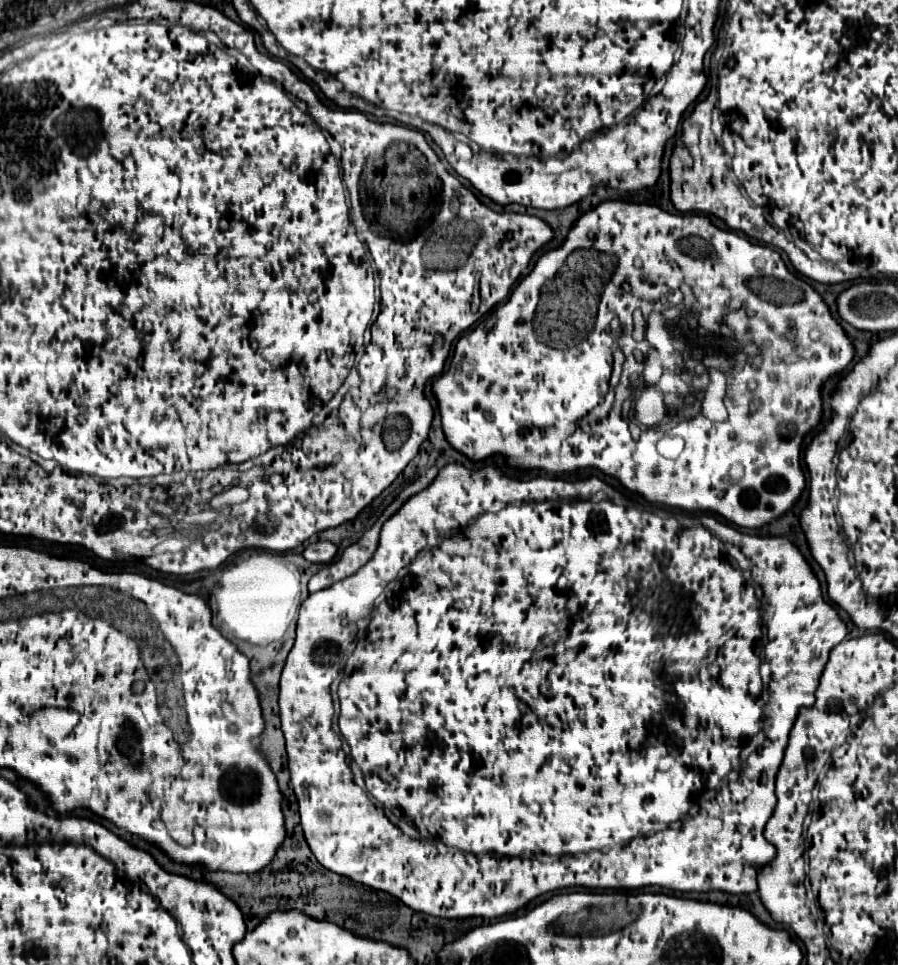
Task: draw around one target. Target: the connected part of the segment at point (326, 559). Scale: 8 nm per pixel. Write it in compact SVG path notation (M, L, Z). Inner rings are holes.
M317 540L317 542L309 544L301 554L303 554L303 558L309 560L309 562L329 564L329 562L335 558L335 554L337 554L337 546L331 544L331 542L321 542L321 540Z

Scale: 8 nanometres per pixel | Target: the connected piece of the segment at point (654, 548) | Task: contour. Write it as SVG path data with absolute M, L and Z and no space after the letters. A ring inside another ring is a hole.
M447 464L447 466L443 466L443 468L441 468L441 470L439 470L439 474L437 474L437 476L435 476L435 480L433 480L433 482L431 482L431 484L429 484L429 488L425 488L425 490L421 490L421 492L417 492L417 494L415 494L415 496L411 496L411 498L409 498L409 500L407 500L407 502L405 502L405 504L403 504L403 506L401 506L401 508L399 508L399 510L397 510L397 512L395 512L395 514L393 514L393 516L391 516L391 518L389 518L389 520L387 520L387 522L385 522L385 524L383 524L383 528L381 528L381 536L379 536L379 548L377 548L377 550L375 550L375 556L373 556L373 558L371 558L371 564L365 564L365 566L363 566L363 568L359 568L359 572L355 572L355 576L347 576L347 580L341 580L341 582L339 582L339 584L333 584L333 586L331 586L331 588L325 588L325 590L323 590L323 592L315 592L315 594L309 594L309 596L307 596L307 600L305 600L305 602L303 602L303 604L301 604L301 612L299 612L299 620L297 620L297 638L295 638L295 642L293 642L293 648L291 648L291 652L289 652L289 656L287 656L287 662L285 662L285 668L283 668L283 674L281 674L281 684L279 684L279 688L281 688L281 690L279 690L279 708L281 708L281 730L283 730L283 736L285 736L285 742L287 742L287 756L289 756L289 762L287 762L287 766L289 766L289 772L291 772L291 784L293 784L293 790L295 790L295 796L297 796L297 802L299 802L299 812L301 812L301 826L303 826L303 832L305 832L305 840L307 840L307 844L309 844L309 848L311 848L311 852L313 852L313 854L315 854L315 858L317 858L317 862L319 862L319 864L321 864L321 866L325 866L325 868L327 868L327 870L331 870L331 872L335 872L335 874L339 874L339 876L347 876L347 878L349 878L349 880L353 880L353 882L359 882L359 884L365 884L365 886L369 886L369 888L375 888L375 890L383 890L383 892L387 892L387 894L391 894L391 896L395 896L395 898L399 898L399 900L401 900L401 902L403 902L403 904L405 904L405 906L409 906L409 908L411 908L411 910L417 910L417 912L425 912L425 914L431 914L431 916L439 916L439 918L473 918L473 916L481 916L481 918L489 918L489 920L495 920L495 918L501 918L501 916L505 916L505 914L511 914L511 912L515 912L515 910L519 910L519 908L521 908L521 906L525 906L525 904L527 904L527 902L529 902L529 900L533 900L533 898L537 898L537 896L541 896L541 894L545 894L545 892L553 892L553 890L559 890L559 888L573 888L573 886L583 886L583 888L643 888L643 886L661 886L661 888L667 888L667 890L679 890L679 892L693 892L693 890L695 890L695 892L707 892L707 890L723 890L723 892L731 892L731 894L747 894L747 892L755 892L755 890L757 890L757 870L755 870L755 866L759 866L759 864L767 864L767 862L771 862L771 860L773 860L773 858L775 858L775 846L773 846L773 844L769 844L769 842L767 842L767 840L765 840L765 836L763 836L763 828L765 828L765 824L767 824L767 820L769 820L769 816L771 816L771 814L773 814L773 810L775 810L775 804L777 804L777 796L775 796L775 774L777 774L777 770L779 770L779 766L781 766L781 760L783 760L783 754L785 754L785 748L787 748L787 742L789 742L789 732L791 732L791 728L793 728L793 722L795 722L795 718L797 718L797 712L799 712L799 710L801 710L801 708L805 708L805 706L811 706L811 704L815 704L815 690L817 690L817 686L819 686L819 678L821 678L821 672L823 672L823 668L825 668L825 664L827 664L827 660L829 660L829 652L831 652L831 648L833 648L833 646L837 646L837 644L839 644L839 642L841 642L841 640L843 640L843 638L845 638L845 634L847 634L847 630L845 630L845 624L843 624L843 620L841 620L841 618L839 618L839 614L837 614L837 610L835 610L835 608L833 608L833 606L829 606L829 604L827 604L827 602L825 602L825 600L823 600L823 596L821 596L821 586L819 586L819 580L817 580L817 578L815 578L815 574L813 574L813 570L811 570L811 566L809 566L809 564L807 564L807 562L805 562L805 558L803 558L803 556L801 556L801 552L799 552L799 550L797 550L797 546L795 546L795 544L793 544L793 542L789 542L789 540L787 540L787 538L783 538L783 536L755 536L755 534L741 534L741 532L739 532L739 536L737 536L737 532L739 532L739 530L735 530L735 528L733 528L733 526L729 526L729 524L725 524L725 522L719 522L719 520L717 520L717 518L713 518L713 516L709 516L709 514L705 514L705 516L695 516L695 518L689 518L689 516L685 516L685 514L677 514L677 512L669 512L669 510L661 510L661 508L655 508L655 506L647 506L647 504L641 504L641 502L633 502L633 500L629 500L629 498L625 498L625 496L621 496L621 494L617 494L617 490L613 490L613 488L611 488L611 486L605 486L605 482L599 482L599 480L597 480L597 478L593 478L593 484L591 484L591 478L589 478L589 480L583 480L583 482L579 482L579 480L577 480L577 482L575 482L575 480L571 480L571 482L569 482L569 480L563 480L563 478L535 478L535 480L531 480L531 478L525 478L525 480L521 480L521 478L515 478L515 476L509 476L509 474L507 474L507 472L505 472L505 470L503 470L503 468L501 468L501 466L497 466L497 464L487 464L487 466L481 466L481 468L467 468L467 466L461 466L461 464ZM597 490L605 490L605 492L607 492L607 498L605 498L605 500L601 500L601 502L589 502L589 500L587 500L587 498L585 498L585 496L591 496L591 494L597 494ZM723 540L725 540L725 542L731 542L731 544L739 544L739 548L741 548L741 552L743 552L743 554L745 554L745 556L747 556L747 558L749 558L749 560L751 560L751 562L753 562L753 578L755 578L755 580L759 580L759 584L761 584L761 586L763 586L763 590L765 590L765 596L763 596L763 600L761 600L761 614L763 614L763 620L765 620L765 624L767 624L767 632L769 632L769 634L767 634L767 638L769 638L769 642L767 642L767 650L765 650L765 654L767 654L767 662L769 662L769 666L771 666L771 670L773 670L773 678L771 678L771 684L769 684L769 694L771 694L771 698L769 698L769 702L767 702L767 706L765 706L765 702L763 702L763 700L761 700L761 692L763 692L763 682L761 682L761 676L759 676L759 666L761 666L761 660L759 660L759 656L757 656L757 654L755 654L755 644L757 644L757 640L759 640L759 636L761 636L761 614L759 614L759 604L757 604L757 596L755 596L755 588L753 588L753 586L751 586L751 584L749 584L749 582L747 582L747 580L745 580L745 578L743 578L743 570L739 570L739 568L737 568L737 566L735 566L735 564L733 564L733 560L731 560L731 558L729 558L729 554L727 554L727 550L725 550L725 542L723 542ZM383 590L385 590L385 600L383 600L383 602L381 602L381 604L379 604L379 606L375 606L375 608L373 608L373 602L375 602L375 600L373 600L373 598L377 598L377 596L379 596L379 594L381 594L381 592L383 592ZM367 616L369 616L369 624L367 624L367 630L365 630L365 634L363 634L363 636L359 636L359 638L357 638L357 642L355 642L355 650L353 650L353 654L351 654L351 656L349 656L349 660L347 660L347 664L345 664L345 670L343 670L343 680L341 680L341 684L339 684L339 720L337 720L337 722L339 722L339 734L341 734L341 736L343 736L343 738L345 738L345 742L347 742L347 746L349 746L349 750L351 750L351 752L349 752L349 754L351 754L351 760L353 760L353 762L355 762L355 764L357 764L357 766L359 766L359 768L361 768L361 770L363 770L363 776L365 776L365 786L367 786L367 792L369 792L369 794L371 794L371 796L373 796L373 798L371 798L371 796L369 796L369 794L367 794L367 792L365 792L365 790L361 790L361 788L359 788L359 786L357 786L357 784L355 784L355 782L353 782L353 774L351 774L351 768L349 768L349 764L347 764L347 756L345 756L345 754L343 754L343 752L341 752L341 738L339 738L339 736L337 736L337 734L335 734L335 732L333 732L333 730L331 730L331 718L333 718L333 712L335 712L335 710L333 710L333 700L331 700L331 694L329 694L329 686L331 686L331 682L333 682L333 680L335 680L335 676L337 676L337 670L339 670L339 662L343 662L343 658L345 658L345 654L347 654L347 650L349 650L349 646L351 646L351 644L353 644L353 638L355 638L355 636L357 636L357 626L355 626L355 624L353 624L353 622L357 622L357 620L361 620L361 618L367 618ZM761 714L763 714L763 716L765 716L765 734L767 734L767 740L765 740L765 746L763 746L763 748L761 748L761 750L759 750L759 752L755 752L755 754L751 754L751 756L749 756L749 758L747 758L747 762L741 762L741 758L739 758L739 754L741 754L741 750L743 750L743 748L745 748L745 746L747 746L747 744L749 744L749 740L751 740L751 738L753 738L753 736L755 736L755 734L757 734L757 732L759 732L759 730L761 730L761 728L763 728L763 722L761 722ZM671 826L673 826L673 828L675 828L675 826L677 826L677 828L679 828L679 830L677 830L677 832L675 832L675 834L657 834L657 832L663 832L663 828L671 828Z

